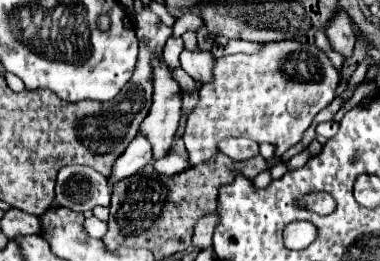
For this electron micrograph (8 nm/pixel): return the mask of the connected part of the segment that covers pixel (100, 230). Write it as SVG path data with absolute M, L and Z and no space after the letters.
M86 218L84 220L84 230L86 234L90 234L90 238L102 238L102 234L106 234L106 222L98 220L98 218Z

